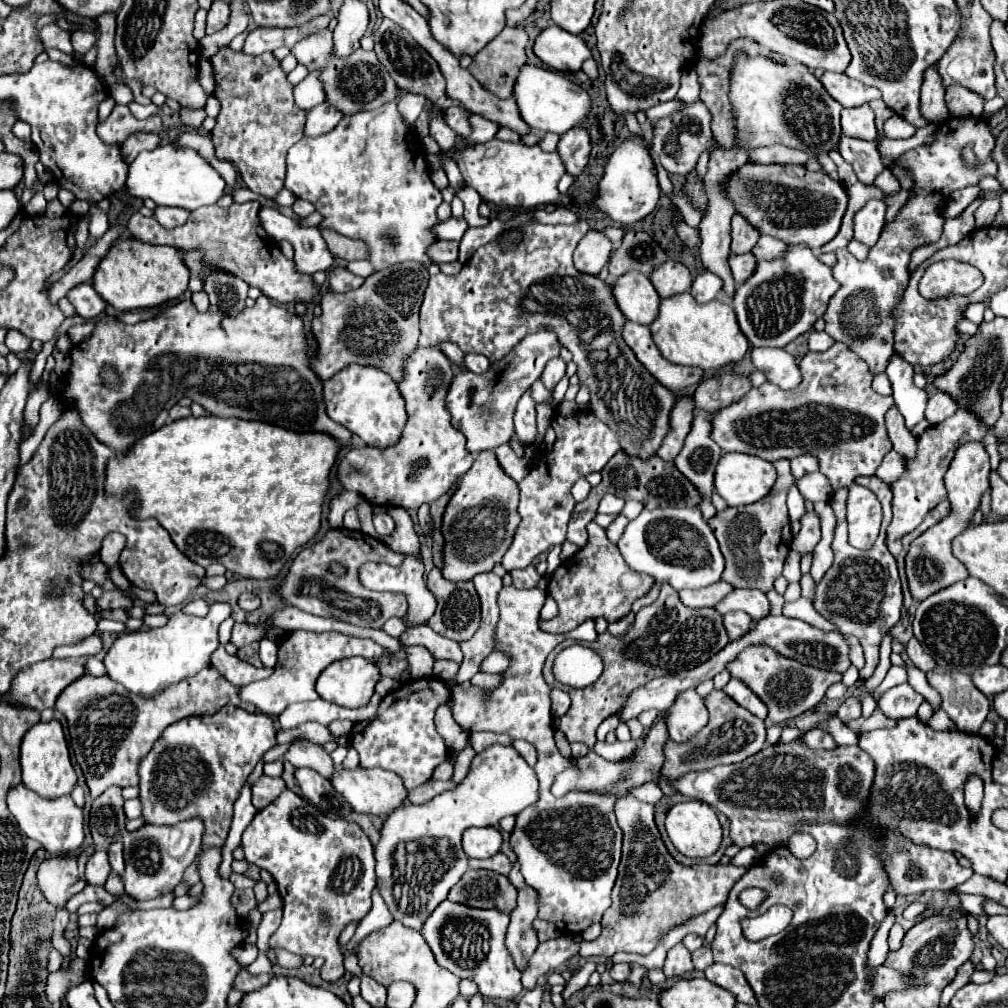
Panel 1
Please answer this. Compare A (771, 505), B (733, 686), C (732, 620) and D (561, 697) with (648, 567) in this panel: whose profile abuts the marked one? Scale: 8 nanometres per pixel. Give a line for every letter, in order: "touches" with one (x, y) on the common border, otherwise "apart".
A: touches (719, 548)
B: apart
C: apart
D: apart

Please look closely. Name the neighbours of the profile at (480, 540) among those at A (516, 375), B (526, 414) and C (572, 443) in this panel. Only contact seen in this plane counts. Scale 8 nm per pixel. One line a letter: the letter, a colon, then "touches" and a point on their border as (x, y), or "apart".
A: touches (484, 450)
B: apart
C: touches (518, 524)

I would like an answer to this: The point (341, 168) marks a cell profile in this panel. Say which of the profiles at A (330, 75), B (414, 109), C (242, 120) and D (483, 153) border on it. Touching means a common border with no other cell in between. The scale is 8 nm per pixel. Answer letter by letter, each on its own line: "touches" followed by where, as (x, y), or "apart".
A: touches (371, 109)
B: touches (402, 116)
C: touches (285, 161)
D: apart

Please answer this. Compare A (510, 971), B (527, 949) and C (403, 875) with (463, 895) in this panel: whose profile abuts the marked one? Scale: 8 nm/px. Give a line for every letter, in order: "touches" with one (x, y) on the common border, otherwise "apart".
A: touches (478, 906)
B: touches (516, 891)
C: touches (456, 882)

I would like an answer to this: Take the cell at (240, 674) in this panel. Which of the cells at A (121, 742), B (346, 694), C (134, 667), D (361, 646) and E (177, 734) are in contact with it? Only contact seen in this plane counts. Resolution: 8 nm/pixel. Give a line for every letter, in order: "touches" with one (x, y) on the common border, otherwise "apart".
A: touches (223, 675)
B: apart
C: touches (212, 653)
D: touches (257, 679)
E: apart

